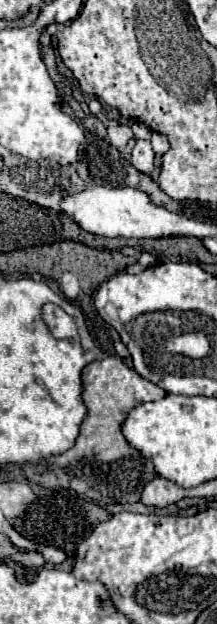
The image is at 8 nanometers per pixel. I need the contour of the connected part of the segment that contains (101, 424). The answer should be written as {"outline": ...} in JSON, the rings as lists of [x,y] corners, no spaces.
{"outline":[[[108,356],[104,360],[96,360],[84,368],[84,402],[88,406],[88,414],[82,422],[80,436],[76,444],[64,452],[62,456],[40,460],[36,466],[28,470],[28,480],[52,490],[72,490],[80,498],[88,498],[100,506],[108,502],[132,504],[140,502],[144,486],[156,478],[156,470],[152,460],[144,458],[140,450],[130,446],[122,436],[122,424],[128,418],[130,410],[134,410],[142,402],[160,400],[166,392],[142,378],[136,370],[128,368],[120,356]]]}

